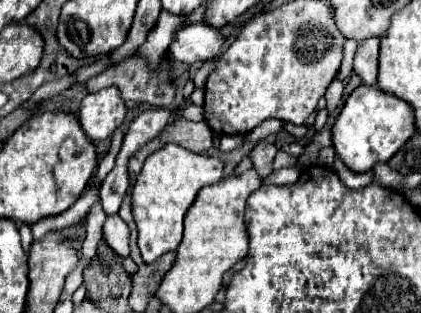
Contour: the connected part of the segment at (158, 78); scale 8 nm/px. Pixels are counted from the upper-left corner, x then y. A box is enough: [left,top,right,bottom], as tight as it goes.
[86,57,174,107]

